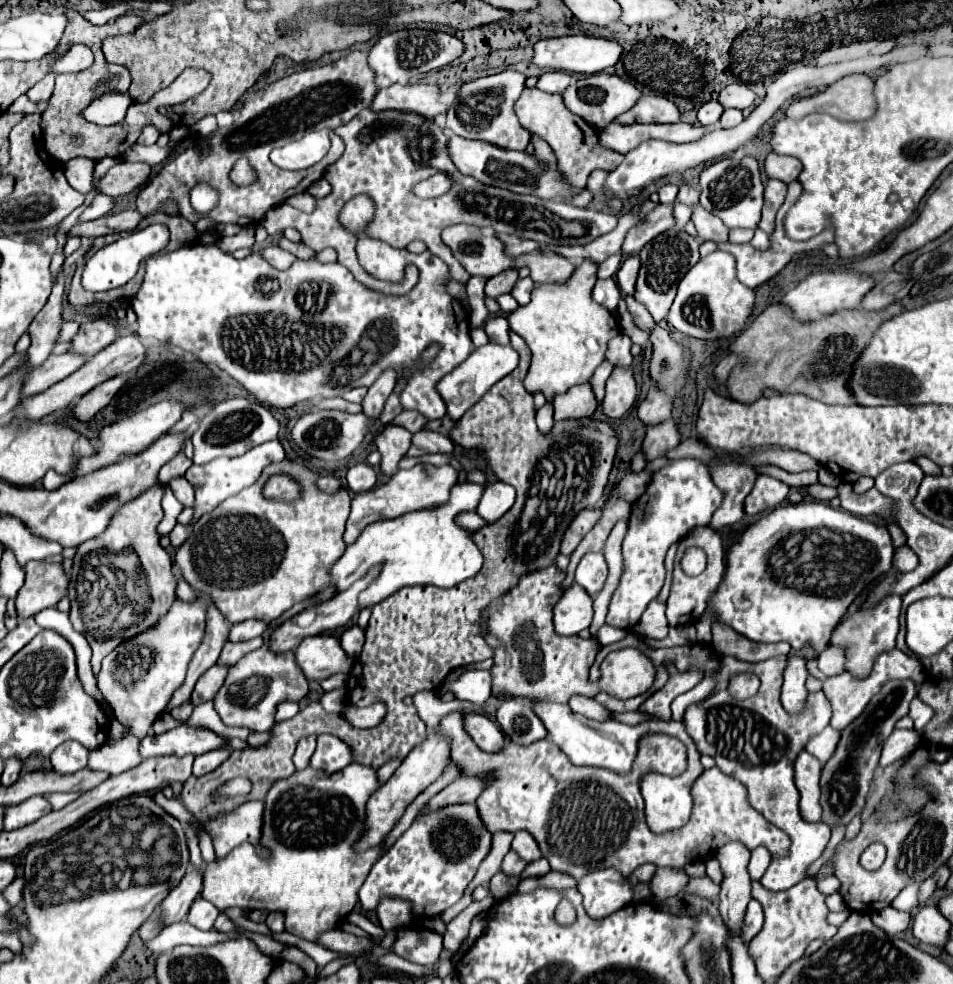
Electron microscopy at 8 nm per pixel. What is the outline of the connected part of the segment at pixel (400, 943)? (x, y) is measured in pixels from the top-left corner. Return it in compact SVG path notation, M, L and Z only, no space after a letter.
M408 927L396 929L396 941L392 945L392 951L408 961L430 965L436 963L442 951L442 935L440 933L422 933Z

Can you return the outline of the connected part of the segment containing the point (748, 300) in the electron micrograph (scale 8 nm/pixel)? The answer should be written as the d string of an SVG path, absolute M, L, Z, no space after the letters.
M714 251L700 259L680 281L678 295L668 313L668 323L690 337L722 339L740 333L754 307L754 291L736 279L736 261L724 253Z

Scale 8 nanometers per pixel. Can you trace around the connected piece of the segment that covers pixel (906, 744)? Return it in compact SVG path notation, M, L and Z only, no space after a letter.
M894 729L884 741L880 763L894 763L910 755L920 745L920 733L914 729Z

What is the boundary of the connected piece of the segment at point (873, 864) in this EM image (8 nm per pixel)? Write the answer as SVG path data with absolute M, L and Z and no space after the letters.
M872 843L862 855L860 855L860 865L868 871L878 869L886 859L886 847L882 843Z

